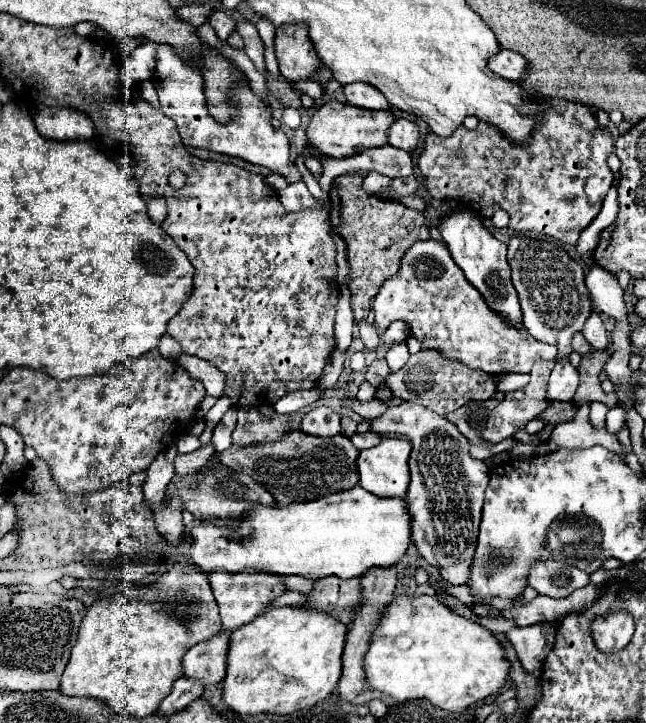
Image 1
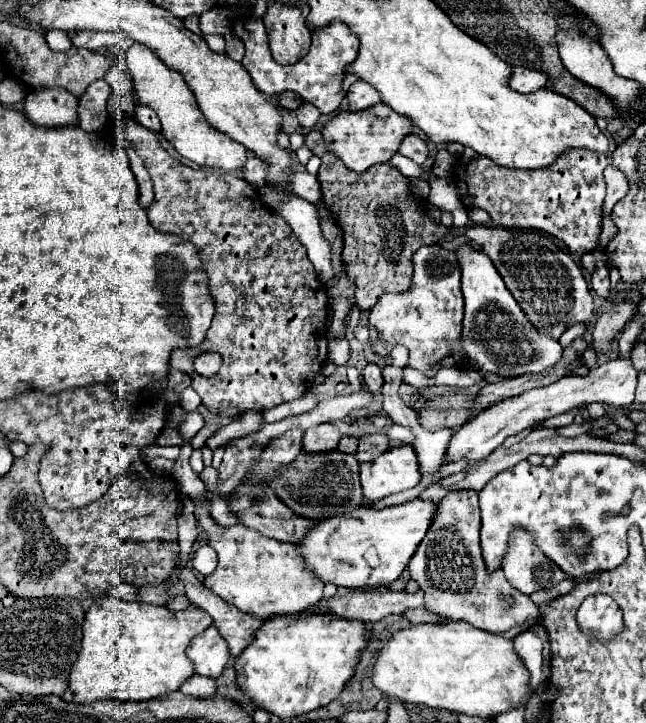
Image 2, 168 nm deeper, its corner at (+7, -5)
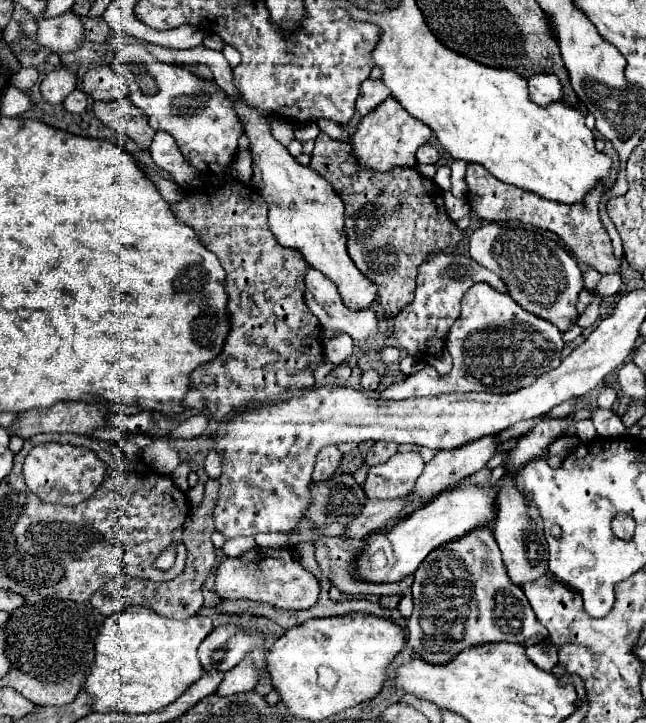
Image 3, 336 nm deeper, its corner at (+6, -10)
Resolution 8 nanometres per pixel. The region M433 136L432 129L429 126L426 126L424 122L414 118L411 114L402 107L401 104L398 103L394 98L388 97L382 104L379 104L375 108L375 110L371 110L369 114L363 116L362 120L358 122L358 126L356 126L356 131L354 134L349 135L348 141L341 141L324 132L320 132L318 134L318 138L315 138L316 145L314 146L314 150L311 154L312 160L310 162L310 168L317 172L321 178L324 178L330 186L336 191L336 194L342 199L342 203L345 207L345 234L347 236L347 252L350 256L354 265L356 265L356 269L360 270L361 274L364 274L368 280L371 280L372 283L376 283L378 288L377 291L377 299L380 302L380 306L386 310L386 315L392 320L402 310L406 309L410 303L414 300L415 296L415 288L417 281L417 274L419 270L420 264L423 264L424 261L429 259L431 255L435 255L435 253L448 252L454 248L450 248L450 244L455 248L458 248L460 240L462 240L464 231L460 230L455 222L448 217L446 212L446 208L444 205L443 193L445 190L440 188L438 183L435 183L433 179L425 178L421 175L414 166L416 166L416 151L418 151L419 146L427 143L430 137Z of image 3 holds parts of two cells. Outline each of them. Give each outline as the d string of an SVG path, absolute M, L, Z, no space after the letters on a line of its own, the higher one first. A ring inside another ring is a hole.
M388 97L375 110L363 116L354 134L349 135L347 143L352 145L359 166L386 172L396 167L416 166L416 151L433 136L432 129L424 122L414 118L394 98Z
M322 131L318 134L317 137L318 138L315 138L316 145L314 146L314 150L311 154L312 160L310 162L310 168L317 172L317 174L320 175L321 178L324 178L324 180L326 180L326 182L328 182L328 184L332 186L332 188L336 191L336 194L342 199L342 203L345 207L344 230L347 236L347 252L352 262L354 262L354 265L356 265L356 269L360 270L360 273L364 274L364 276L366 276L368 280L371 280L372 283L376 283L376 286L378 288L378 302L380 302L380 306L384 308L384 310L386 310L386 315L392 320L396 316L398 316L398 314L400 314L402 310L406 309L407 306L409 306L409 304L414 300L417 274L420 264L423 264L424 261L429 259L431 255L435 255L435 253L448 252L454 249L450 248L450 244L452 244L452 246L454 246L455 248L458 248L458 244L459 242L461 242L460 240L462 240L463 236L465 235L464 231L460 230L455 222L451 220L450 217L448 217L443 198L443 193L445 192L445 190L442 190L442 188L440 188L440 185L438 183L435 183L433 179L423 177L421 173L416 170L416 168L396 167L386 172L364 169L364 167L359 166L359 162L357 162L356 155L354 154L354 151L352 149L352 145L349 145L347 141L341 141L332 138Z

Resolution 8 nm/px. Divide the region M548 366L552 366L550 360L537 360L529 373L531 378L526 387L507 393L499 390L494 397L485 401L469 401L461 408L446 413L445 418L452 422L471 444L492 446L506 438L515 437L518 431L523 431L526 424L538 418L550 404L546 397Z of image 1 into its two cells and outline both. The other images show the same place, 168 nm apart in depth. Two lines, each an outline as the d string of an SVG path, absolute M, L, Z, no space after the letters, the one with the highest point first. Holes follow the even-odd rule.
M537 360L529 373L530 382L524 388L514 392L507 392L504 400L499 402L488 415L487 426L483 429L483 438L492 445L498 444L506 438L515 437L518 431L523 431L526 424L538 418L539 415L549 406L546 397L548 378L548 366L552 366L550 360Z
M500 390L494 397L485 401L469 401L468 404L446 413L445 418L458 428L458 431L468 439L471 444L486 444L492 446L483 438L483 429L487 426L488 415L499 402L504 400L506 393Z

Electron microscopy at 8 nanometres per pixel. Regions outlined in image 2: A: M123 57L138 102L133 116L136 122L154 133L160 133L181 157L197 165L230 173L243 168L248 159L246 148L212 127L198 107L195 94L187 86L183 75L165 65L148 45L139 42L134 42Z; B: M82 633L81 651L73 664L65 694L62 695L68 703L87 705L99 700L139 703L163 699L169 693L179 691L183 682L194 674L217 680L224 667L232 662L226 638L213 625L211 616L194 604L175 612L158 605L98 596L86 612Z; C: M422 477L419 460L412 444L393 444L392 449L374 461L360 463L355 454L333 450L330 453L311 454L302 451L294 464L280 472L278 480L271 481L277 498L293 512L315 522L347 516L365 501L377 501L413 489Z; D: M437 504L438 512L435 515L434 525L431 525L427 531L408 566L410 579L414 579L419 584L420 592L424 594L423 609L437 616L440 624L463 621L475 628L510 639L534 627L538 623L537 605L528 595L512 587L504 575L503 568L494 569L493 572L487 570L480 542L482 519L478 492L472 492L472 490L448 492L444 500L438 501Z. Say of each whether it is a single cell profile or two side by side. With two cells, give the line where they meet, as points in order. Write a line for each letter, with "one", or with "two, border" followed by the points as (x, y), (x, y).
A: two, border (137, 103), (144, 104), (156, 114), (161, 126), (160, 132)
B: two, border (212, 625), (207, 626), (197, 634), (185, 650), (185, 654), (193, 664), (195, 673)
C: two, border (360, 463), (358, 469), (359, 481), (362, 497), (365, 500)
D: one

